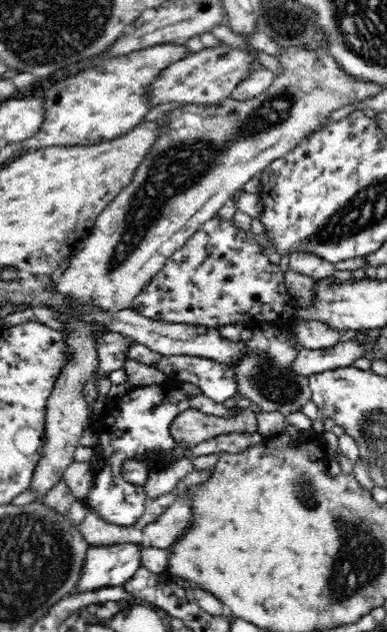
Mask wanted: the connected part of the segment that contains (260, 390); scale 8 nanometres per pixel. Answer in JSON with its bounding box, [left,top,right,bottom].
[229,323,312,418]

